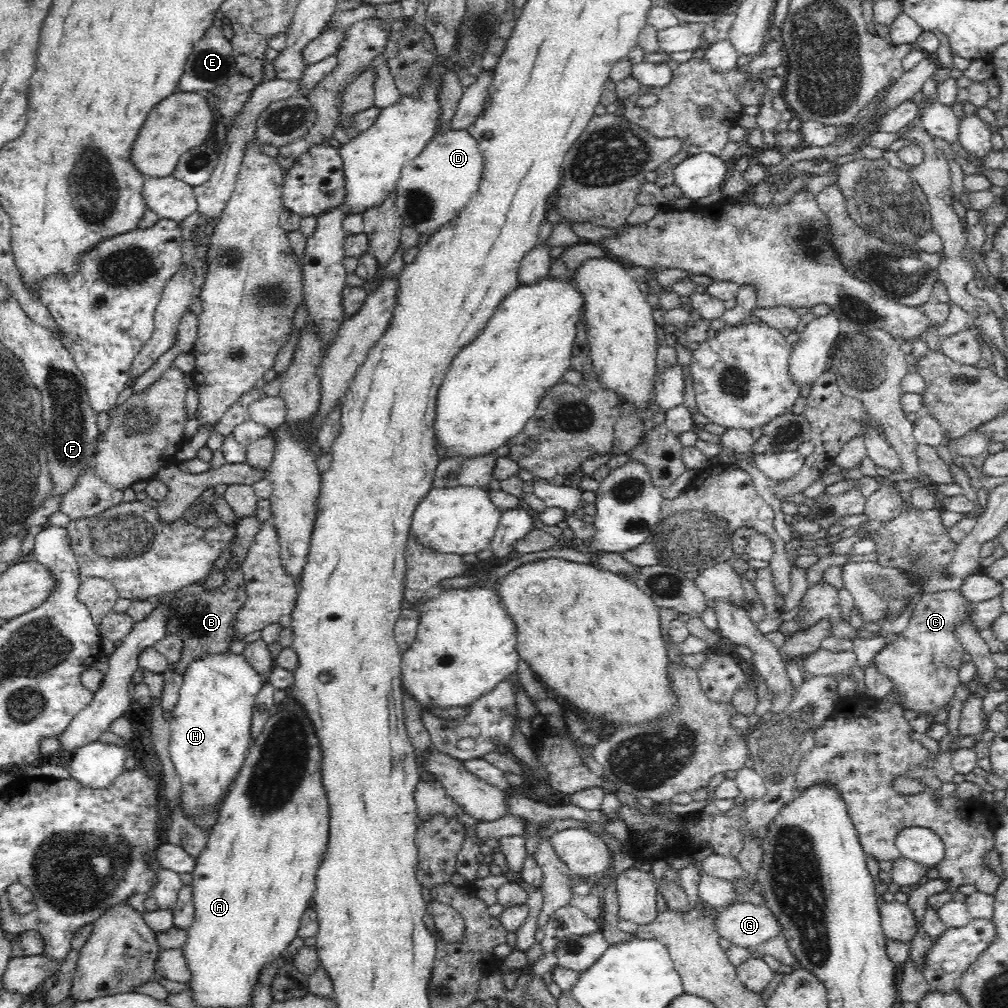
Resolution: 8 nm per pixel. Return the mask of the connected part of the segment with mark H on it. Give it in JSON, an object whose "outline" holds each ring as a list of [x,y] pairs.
{"outline":[[[228,652],[203,655],[189,663],[184,671],[179,699],[172,710],[172,718],[168,720],[171,734],[168,749],[182,783],[178,805],[186,819],[202,804],[216,803],[244,765],[252,744],[250,729],[255,698],[263,689],[265,680],[266,677],[247,661],[244,654]]]}

